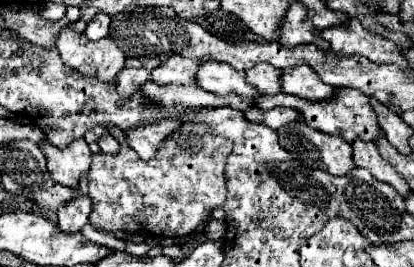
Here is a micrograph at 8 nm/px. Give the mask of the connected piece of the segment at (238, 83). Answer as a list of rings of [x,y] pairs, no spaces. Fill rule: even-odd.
[[[208,59],[202,63],[204,67],[200,67],[198,85],[204,91],[212,91],[214,95],[238,95],[250,101],[260,97],[260,91],[246,81],[246,71],[238,71],[234,67],[228,67],[226,63]]]

